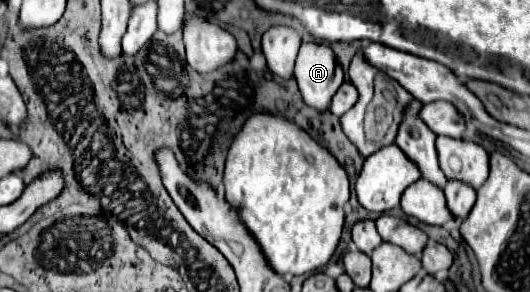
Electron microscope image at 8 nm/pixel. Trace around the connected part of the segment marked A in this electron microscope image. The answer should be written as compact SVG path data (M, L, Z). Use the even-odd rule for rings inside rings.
M305 42L297 56L295 80L307 106L329 110L333 94L343 84L343 70L329 46Z

